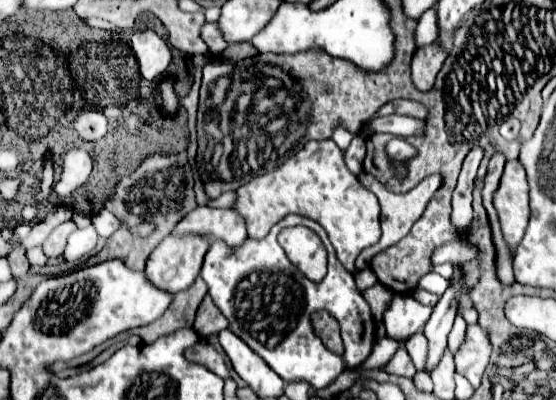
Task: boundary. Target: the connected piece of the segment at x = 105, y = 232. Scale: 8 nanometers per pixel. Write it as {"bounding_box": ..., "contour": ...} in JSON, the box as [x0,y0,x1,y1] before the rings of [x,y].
{"bounding_box":[91,209,119,239],"contour":[[[101,209],[97,215],[91,217],[93,219],[93,227],[97,229],[97,235],[101,239],[107,239],[113,235],[113,231],[119,227],[119,221],[113,213],[109,213],[107,209]]]}

